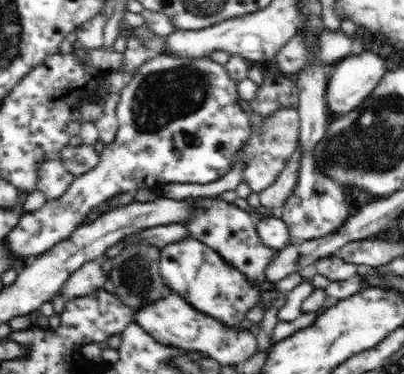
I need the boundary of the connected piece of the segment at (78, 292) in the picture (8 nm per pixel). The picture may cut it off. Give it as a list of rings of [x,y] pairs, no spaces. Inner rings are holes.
[[[93,260],[85,263],[81,269],[77,269],[59,291],[65,301],[71,298],[81,298],[101,288],[105,281],[109,281],[110,277],[101,266],[100,260]]]

